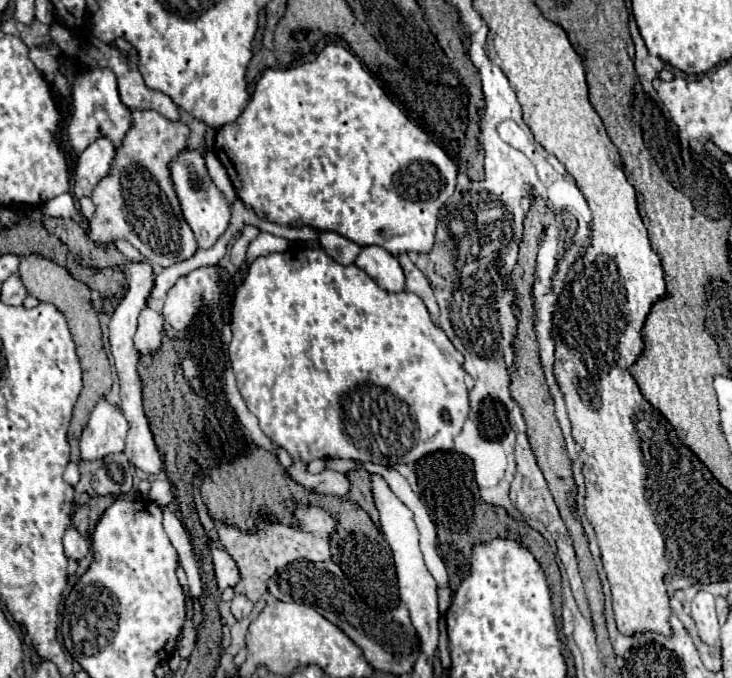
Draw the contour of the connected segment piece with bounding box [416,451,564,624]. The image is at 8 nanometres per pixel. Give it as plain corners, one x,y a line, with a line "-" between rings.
436,451
416,462
416,476
421,495
426,500
426,508
432,516
432,522
436,524
436,528
440,526
438,528
438,550
440,550
440,558
444,560
444,564
448,568
452,590
456,590
460,586
460,582
466,578
470,558
472,558
472,548
476,544
488,542
498,536
512,538
512,540
520,542
524,548
528,548
532,552
532,556
536,558
536,562
540,564
540,568
544,570
544,576
546,576
546,582
548,582
548,588
552,594
554,616
556,616
556,622
560,624
560,612
562,612
562,602
564,602
562,590
560,590
560,572
558,572
558,566
556,566
556,560
554,560
554,554
552,554
548,542
528,524
510,518
500,508
494,514
494,506
480,500
478,486
474,482
472,460
465,457
467,456
454,451

